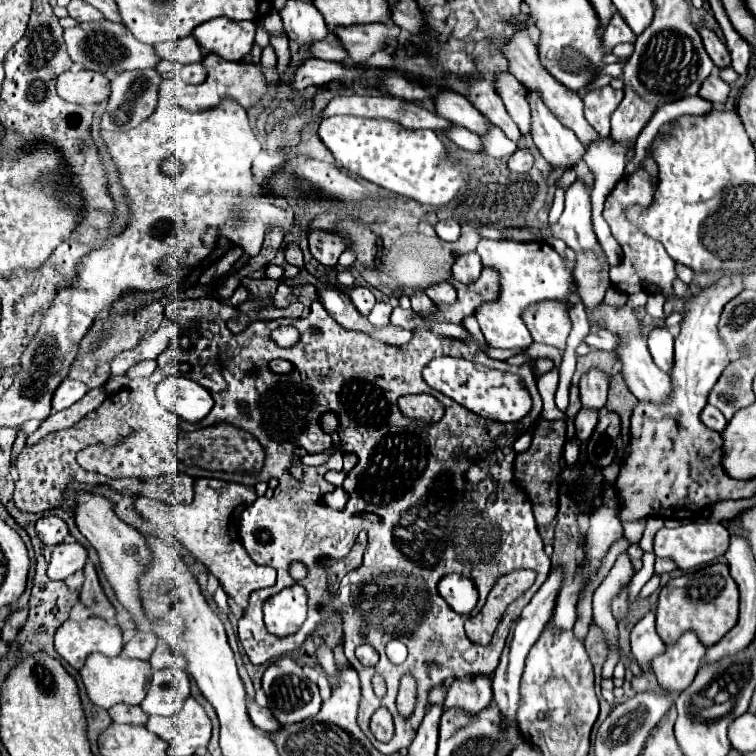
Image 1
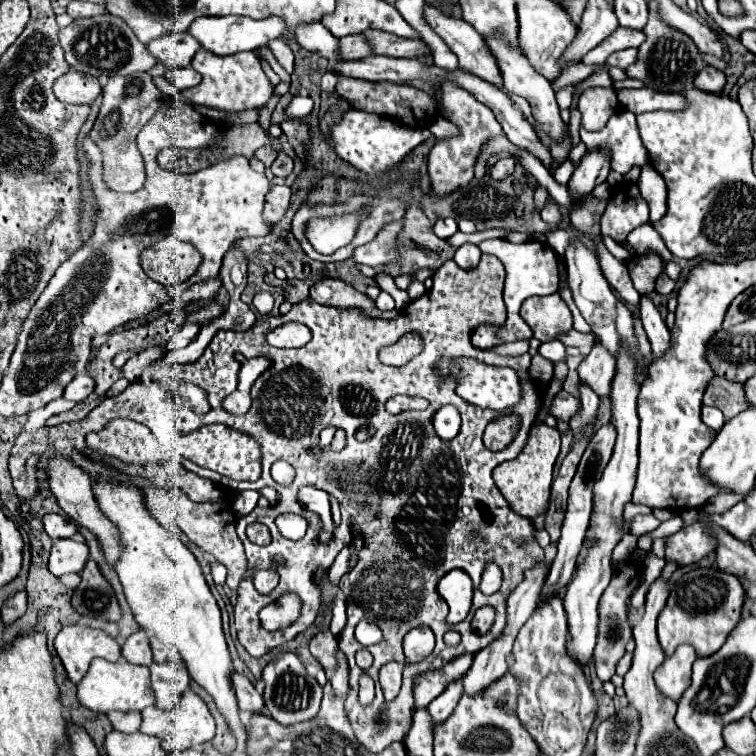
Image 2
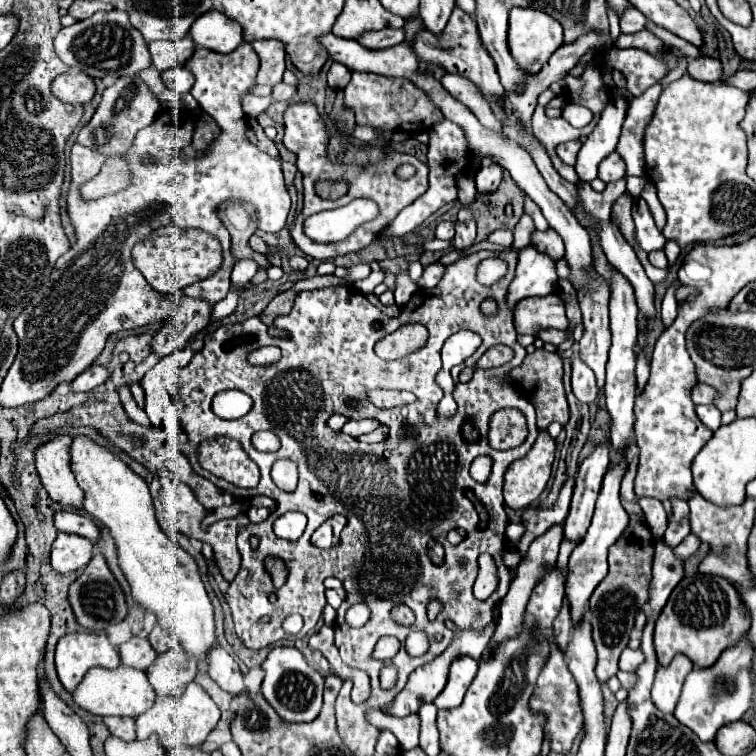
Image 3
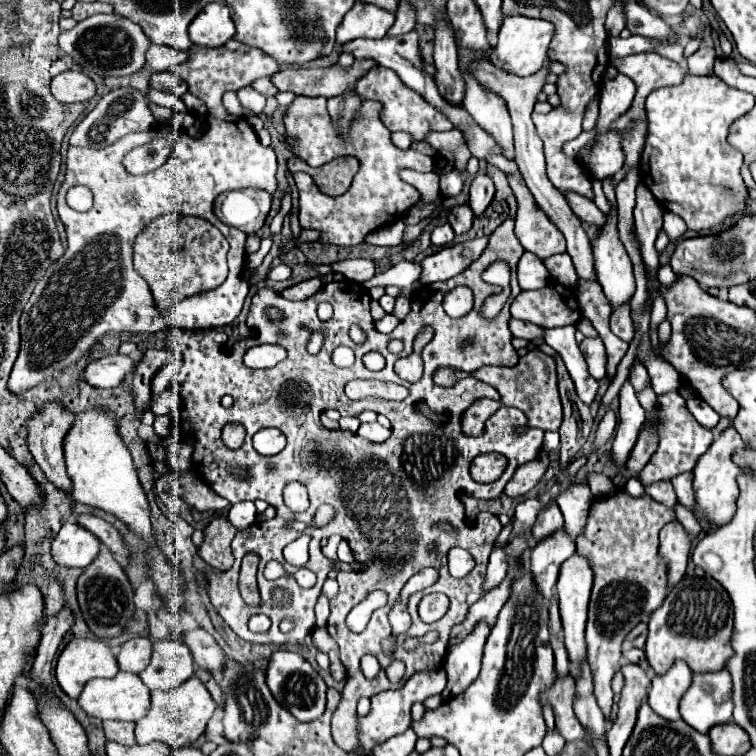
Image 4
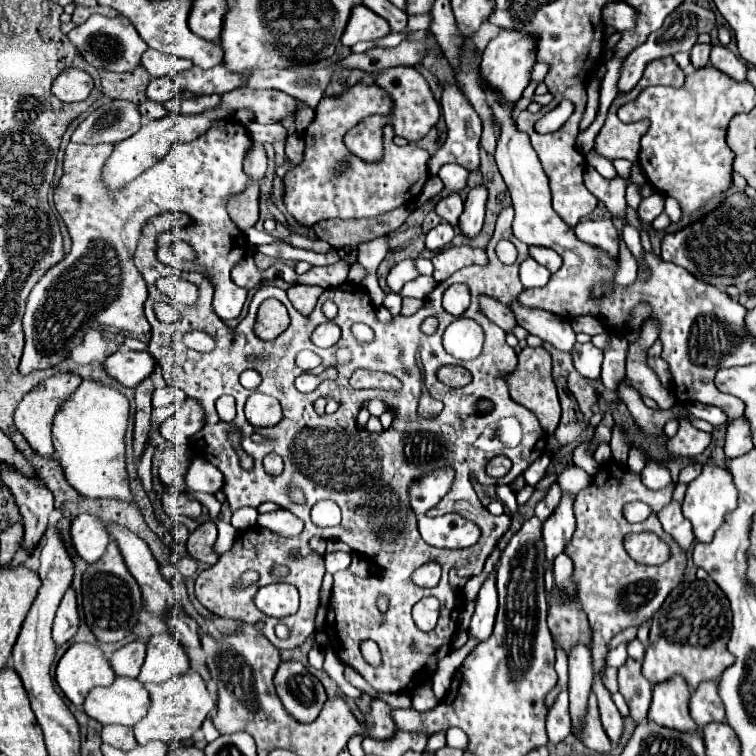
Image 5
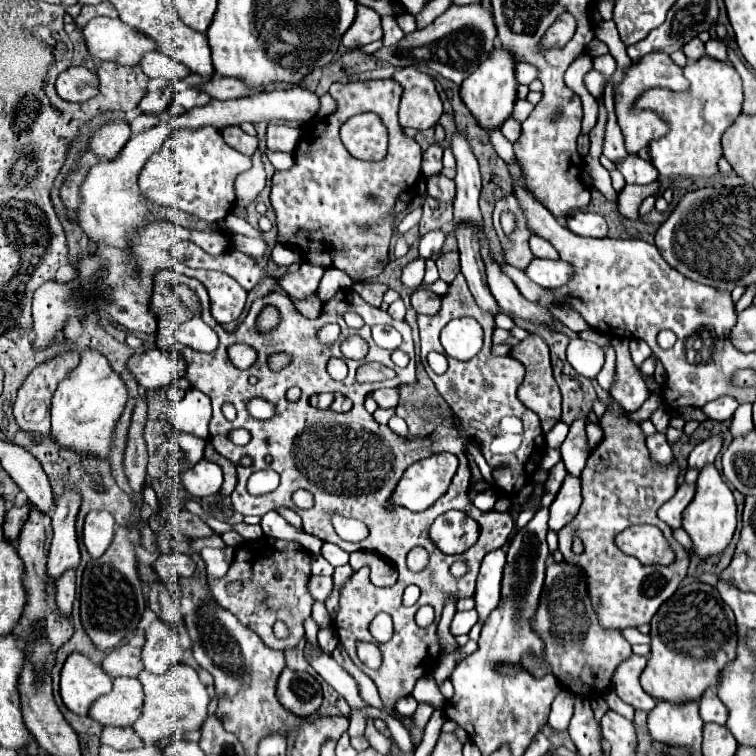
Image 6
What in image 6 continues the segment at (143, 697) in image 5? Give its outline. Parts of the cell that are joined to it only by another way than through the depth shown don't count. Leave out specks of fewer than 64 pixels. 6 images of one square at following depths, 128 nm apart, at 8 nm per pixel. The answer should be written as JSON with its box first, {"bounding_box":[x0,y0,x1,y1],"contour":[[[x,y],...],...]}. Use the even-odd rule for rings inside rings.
{"bounding_box":[88,678,144,726],"contour":[[[116,678],[114,688],[100,696],[88,716],[102,726],[132,726],[144,706],[144,690],[138,678]]]}

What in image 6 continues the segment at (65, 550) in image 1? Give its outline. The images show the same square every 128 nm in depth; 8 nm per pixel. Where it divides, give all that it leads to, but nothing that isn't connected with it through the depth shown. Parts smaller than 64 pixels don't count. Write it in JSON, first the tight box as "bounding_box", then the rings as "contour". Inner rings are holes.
{"bounding_box":[82,512,114,558],"contour":[[[90,512],[84,520],[82,542],[92,558],[100,558],[112,542],[114,518],[110,512]]]}

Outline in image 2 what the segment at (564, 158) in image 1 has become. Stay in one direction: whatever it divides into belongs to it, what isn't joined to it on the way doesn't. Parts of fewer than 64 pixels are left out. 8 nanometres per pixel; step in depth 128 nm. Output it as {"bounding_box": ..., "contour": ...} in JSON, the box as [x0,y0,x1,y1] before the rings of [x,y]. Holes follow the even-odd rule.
{"bounding_box":[486,38,566,148],"contour":[[[492,38],[492,40],[486,40],[492,54],[496,56],[498,60],[498,66],[502,70],[502,76],[504,76],[504,88],[512,94],[518,94],[522,98],[526,98],[532,106],[532,118],[534,118],[534,130],[538,134],[538,138],[542,140],[542,144],[546,144],[548,148],[552,148],[552,144],[556,140],[560,140],[560,136],[564,136],[566,132],[566,124],[562,122],[560,118],[560,112],[558,112],[558,104],[556,104],[556,98],[554,98],[554,90],[552,90],[552,84],[548,80],[544,80],[544,76],[540,76],[530,64],[526,58],[522,58],[516,50],[510,50],[504,40],[500,38]]]}

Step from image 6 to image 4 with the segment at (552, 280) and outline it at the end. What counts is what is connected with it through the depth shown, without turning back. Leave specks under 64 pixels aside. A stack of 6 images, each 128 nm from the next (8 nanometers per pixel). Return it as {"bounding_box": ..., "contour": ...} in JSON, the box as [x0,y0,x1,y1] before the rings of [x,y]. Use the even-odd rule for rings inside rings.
{"bounding_box":[518,252,550,290],"contour":[[[524,252],[518,262],[518,282],[522,290],[540,290],[548,286],[550,272],[536,254]]]}

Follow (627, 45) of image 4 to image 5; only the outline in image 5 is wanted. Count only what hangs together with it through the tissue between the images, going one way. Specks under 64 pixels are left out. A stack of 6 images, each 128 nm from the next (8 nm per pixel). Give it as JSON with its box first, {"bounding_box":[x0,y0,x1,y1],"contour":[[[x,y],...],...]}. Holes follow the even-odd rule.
{"bounding_box":[618,2,716,92],"contour":[[[684,2],[680,8],[676,8],[676,12],[672,12],[672,16],[668,16],[668,20],[664,22],[664,28],[660,28],[660,32],[652,32],[652,36],[648,36],[648,40],[644,44],[640,44],[640,48],[636,48],[636,52],[630,52],[620,68],[620,78],[618,78],[618,92],[630,92],[640,76],[644,66],[654,60],[654,58],[662,58],[662,56],[672,56],[676,52],[690,52],[690,48],[696,44],[696,38],[702,32],[710,32],[712,28],[716,28],[714,22],[714,12],[712,10],[704,10],[692,2]]]}

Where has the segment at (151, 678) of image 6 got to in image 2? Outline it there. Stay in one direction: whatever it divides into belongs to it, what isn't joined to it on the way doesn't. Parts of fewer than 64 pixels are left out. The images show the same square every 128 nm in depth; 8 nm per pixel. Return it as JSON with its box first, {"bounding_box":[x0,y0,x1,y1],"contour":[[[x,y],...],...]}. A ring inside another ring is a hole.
{"bounding_box":[140,690,216,754],"contour":[[[192,690],[184,692],[180,704],[174,710],[170,710],[170,712],[160,712],[154,706],[148,706],[148,708],[142,710],[142,726],[140,726],[140,732],[158,736],[162,740],[162,748],[168,754],[170,752],[180,752],[180,750],[186,750],[186,748],[192,748],[196,744],[210,742],[214,738],[214,730],[216,730],[216,726],[214,726],[212,714],[208,712],[208,706]]]}

